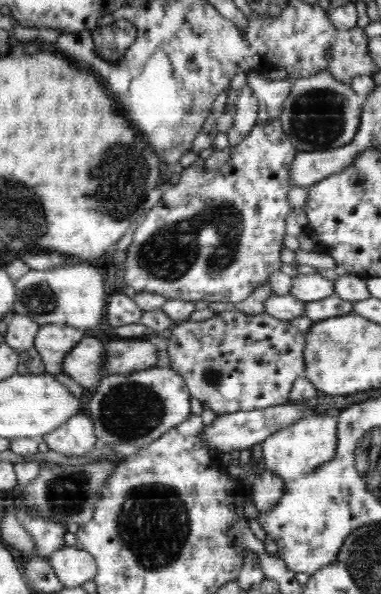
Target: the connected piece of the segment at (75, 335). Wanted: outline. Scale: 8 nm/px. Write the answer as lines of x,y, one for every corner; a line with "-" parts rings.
61,324
38,327
33,346
45,364
45,372
55,375
63,372
63,360
86,334
76,327

